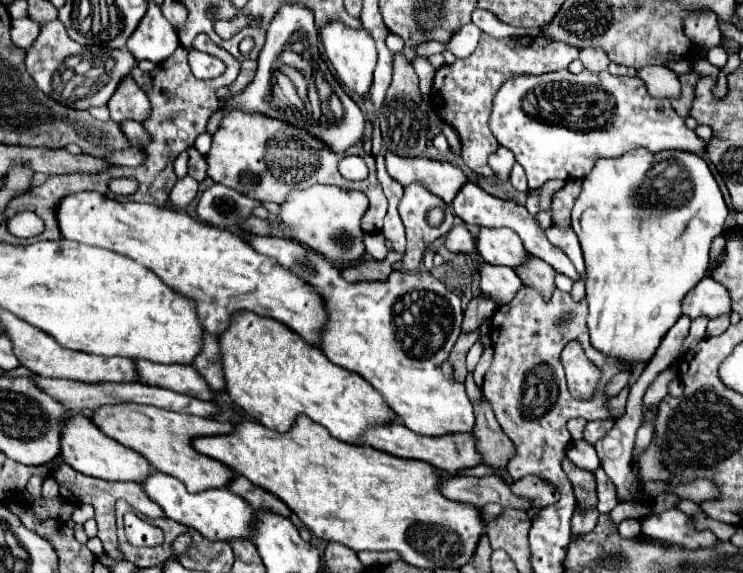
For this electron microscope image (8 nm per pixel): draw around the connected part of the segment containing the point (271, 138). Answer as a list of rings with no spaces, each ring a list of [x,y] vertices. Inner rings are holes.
[[[228,110],[224,114],[224,120],[218,132],[214,134],[212,148],[206,160],[208,160],[208,176],[214,182],[240,190],[240,194],[254,200],[264,200],[264,202],[282,204],[284,198],[288,198],[292,190],[304,190],[306,186],[314,186],[314,184],[332,184],[332,186],[340,186],[342,190],[360,190],[362,194],[368,196],[368,202],[370,202],[362,218],[362,230],[364,232],[382,230],[382,220],[386,216],[388,202],[376,180],[374,158],[364,152],[362,142],[348,148],[346,154],[334,154],[334,152],[328,152],[326,146],[314,136],[310,136],[308,132],[298,130],[286,122],[266,118],[262,114],[246,114],[240,110]],[[350,154],[356,154],[366,162],[368,172],[370,172],[366,180],[350,182],[340,176],[338,162]]]

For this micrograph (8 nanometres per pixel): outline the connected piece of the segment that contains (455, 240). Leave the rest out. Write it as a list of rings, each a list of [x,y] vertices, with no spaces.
[[[454,226],[450,234],[446,236],[446,248],[450,252],[462,252],[462,254],[474,254],[474,238],[466,226]]]

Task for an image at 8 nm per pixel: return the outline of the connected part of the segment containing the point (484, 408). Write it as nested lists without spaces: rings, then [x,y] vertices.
[[[484,400],[482,404],[474,406],[476,424],[474,424],[474,438],[476,450],[484,456],[484,466],[494,470],[506,470],[508,462],[514,456],[514,442],[500,430],[500,424],[494,418],[490,404]]]

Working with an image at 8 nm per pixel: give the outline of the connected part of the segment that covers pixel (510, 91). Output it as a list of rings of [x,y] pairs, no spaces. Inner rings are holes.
[[[560,70],[538,76],[514,76],[504,82],[494,96],[488,126],[498,144],[510,148],[516,162],[524,166],[530,188],[540,188],[548,180],[582,180],[592,172],[598,158],[618,158],[638,146],[644,146],[650,152],[688,150],[694,154],[700,154],[704,148],[702,140],[694,134],[694,130],[684,126],[682,116],[676,114],[668,100],[652,98],[640,78],[612,76],[610,72],[594,74],[584,70],[580,74],[572,74],[568,70]]]

